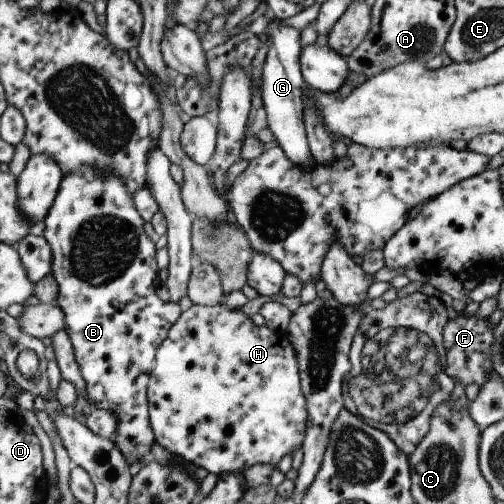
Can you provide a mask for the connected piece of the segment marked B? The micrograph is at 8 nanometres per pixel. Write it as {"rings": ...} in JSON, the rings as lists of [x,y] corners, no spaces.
{"rings":[[[83,166],[83,168],[79,168],[79,172],[68,174],[63,179],[62,186],[58,192],[58,198],[55,199],[54,207],[51,208],[50,215],[44,220],[43,227],[40,230],[53,249],[52,269],[59,283],[59,296],[56,303],[65,312],[65,322],[67,322],[65,329],[71,337],[77,362],[79,363],[83,378],[87,383],[88,399],[99,410],[115,412],[115,416],[119,420],[119,426],[113,439],[115,444],[119,446],[119,450],[123,452],[125,460],[129,462],[129,466],[139,463],[145,464],[150,459],[153,446],[157,444],[154,428],[150,422],[150,397],[148,396],[148,391],[150,390],[151,375],[154,372],[154,363],[156,362],[158,350],[162,347],[167,335],[170,334],[171,328],[178,322],[183,311],[180,303],[171,302],[170,300],[163,302],[157,296],[157,287],[160,283],[160,269],[157,266],[157,248],[155,248],[155,242],[145,232],[145,221],[141,218],[139,210],[135,208],[133,194],[127,188],[125,180],[119,174],[105,174],[105,176],[101,176],[101,172],[97,168],[93,168],[93,166]]]}

